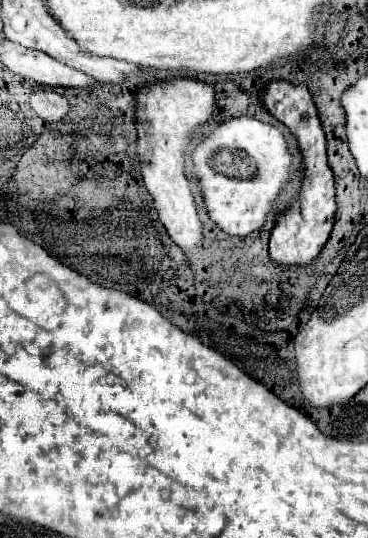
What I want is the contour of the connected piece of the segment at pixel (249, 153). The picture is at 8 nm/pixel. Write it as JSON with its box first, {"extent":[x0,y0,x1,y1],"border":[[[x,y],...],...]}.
{"extent":[193,118,291,236],"border":[[[231,118],[213,128],[193,150],[193,172],[199,180],[203,206],[211,222],[231,236],[247,236],[259,230],[271,212],[271,202],[283,190],[291,174],[291,154],[277,126],[263,124],[255,118]]]}

